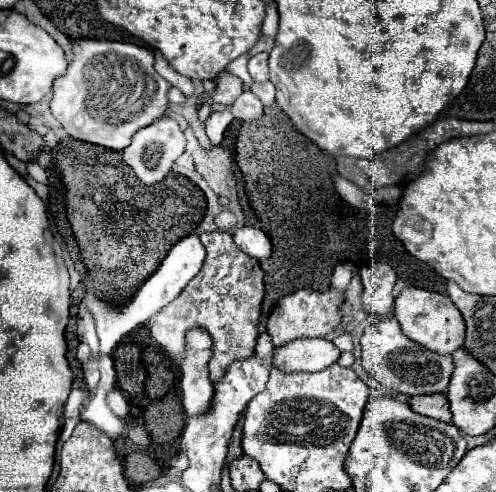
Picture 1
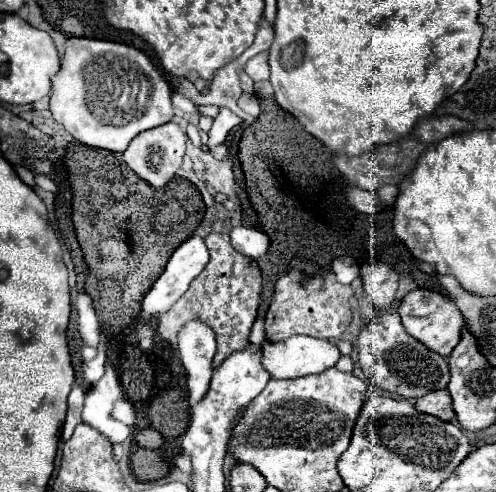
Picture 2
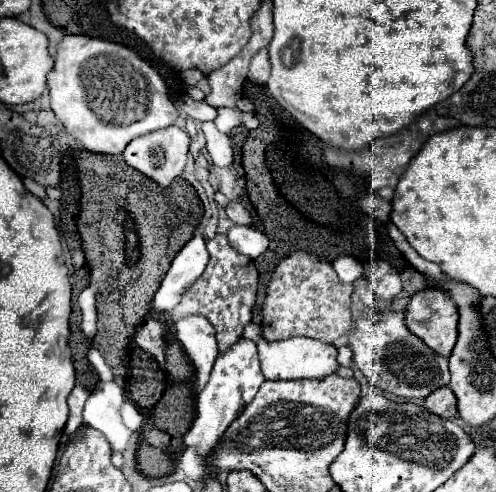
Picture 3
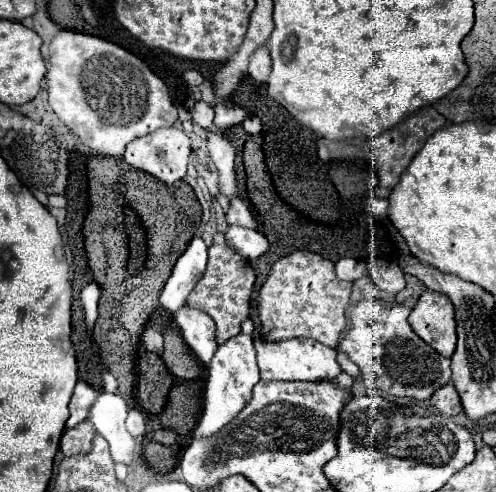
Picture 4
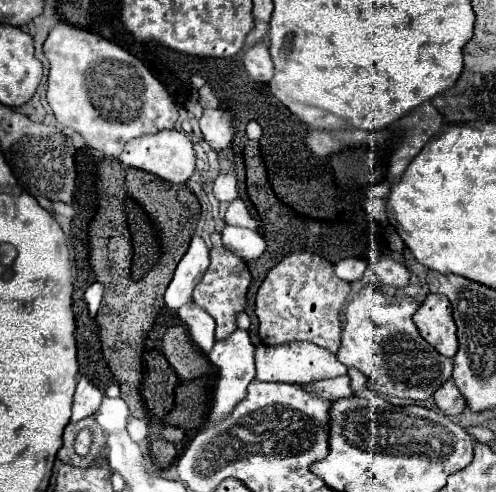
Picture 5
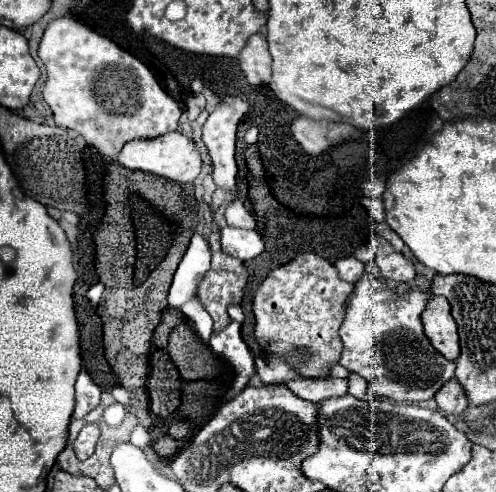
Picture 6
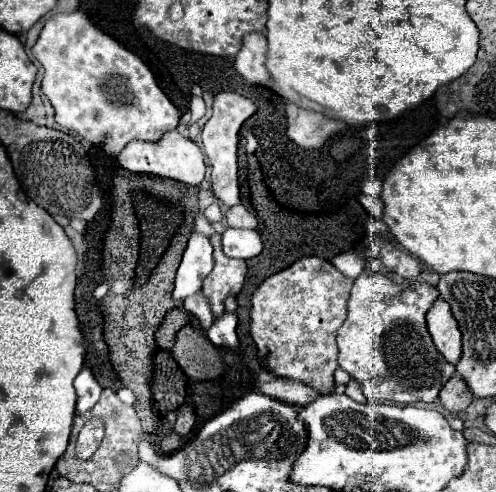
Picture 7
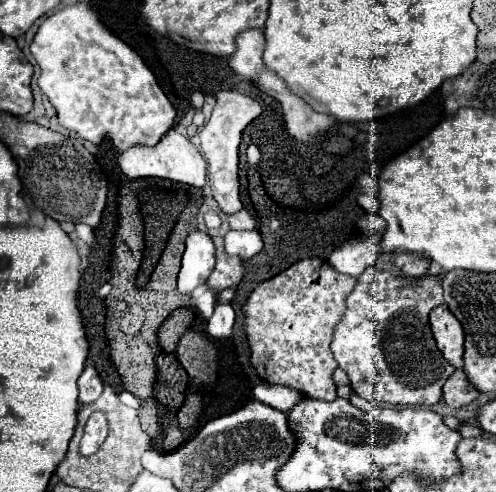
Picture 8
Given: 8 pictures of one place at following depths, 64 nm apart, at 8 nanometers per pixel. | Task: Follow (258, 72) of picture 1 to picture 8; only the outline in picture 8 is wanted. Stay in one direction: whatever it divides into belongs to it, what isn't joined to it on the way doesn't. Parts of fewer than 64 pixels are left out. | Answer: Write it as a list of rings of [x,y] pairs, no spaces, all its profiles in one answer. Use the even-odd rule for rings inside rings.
[[[250,28],[244,30],[236,36],[236,50],[230,56],[230,68],[246,78],[246,80],[254,80],[260,72],[260,68],[264,68],[262,62],[262,50],[264,50],[264,32],[260,28]]]

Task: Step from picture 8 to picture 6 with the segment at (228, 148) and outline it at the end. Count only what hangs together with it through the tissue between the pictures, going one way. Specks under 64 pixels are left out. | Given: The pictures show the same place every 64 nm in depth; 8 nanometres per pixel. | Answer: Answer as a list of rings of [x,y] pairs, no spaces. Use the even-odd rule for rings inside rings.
[[[222,96],[220,98],[220,104],[214,108],[214,112],[208,116],[206,124],[202,126],[202,140],[206,144],[206,150],[210,154],[210,160],[212,160],[212,166],[214,166],[214,172],[212,172],[212,178],[216,182],[218,188],[222,190],[228,190],[228,192],[236,192],[236,160],[234,160],[234,154],[236,154],[236,130],[238,130],[238,124],[240,120],[244,118],[244,114],[250,110],[250,106],[238,98],[238,96]]]

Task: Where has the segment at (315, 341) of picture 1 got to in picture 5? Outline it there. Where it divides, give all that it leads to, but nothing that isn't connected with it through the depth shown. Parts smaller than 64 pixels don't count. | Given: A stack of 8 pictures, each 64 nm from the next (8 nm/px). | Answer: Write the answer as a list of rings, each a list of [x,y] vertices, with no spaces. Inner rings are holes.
[[[312,342],[280,344],[278,348],[264,348],[264,344],[260,344],[256,348],[256,380],[260,380],[260,382],[306,384],[306,382],[314,382],[314,380],[344,376],[346,372],[348,372],[348,368],[344,364],[340,364],[334,354],[330,354],[328,350],[324,350]]]

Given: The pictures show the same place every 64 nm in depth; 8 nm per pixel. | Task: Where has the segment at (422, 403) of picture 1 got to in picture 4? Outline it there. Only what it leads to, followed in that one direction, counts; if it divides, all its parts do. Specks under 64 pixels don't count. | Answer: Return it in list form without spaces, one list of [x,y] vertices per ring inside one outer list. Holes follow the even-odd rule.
[[[446,384],[444,388],[438,388],[432,394],[430,402],[440,414],[446,414],[446,416],[456,416],[456,414],[462,412],[460,396],[458,396],[458,392],[456,392],[456,388],[452,384]]]

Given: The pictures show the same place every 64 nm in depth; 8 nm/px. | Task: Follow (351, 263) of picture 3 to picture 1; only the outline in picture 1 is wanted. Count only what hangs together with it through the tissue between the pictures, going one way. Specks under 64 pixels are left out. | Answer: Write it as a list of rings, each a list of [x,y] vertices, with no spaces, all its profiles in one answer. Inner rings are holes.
[[[340,262],[340,264],[336,266],[334,274],[332,274],[332,286],[336,286],[336,288],[344,290],[344,288],[348,286],[350,278],[352,278],[352,272],[354,272],[354,268],[352,268],[352,264],[350,264],[350,262],[346,262],[346,264],[342,264],[342,262]]]

